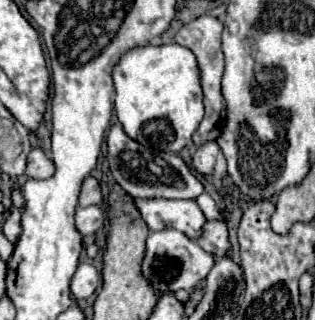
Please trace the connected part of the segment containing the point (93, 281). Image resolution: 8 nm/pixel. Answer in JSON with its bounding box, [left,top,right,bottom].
[70,262,100,298]

